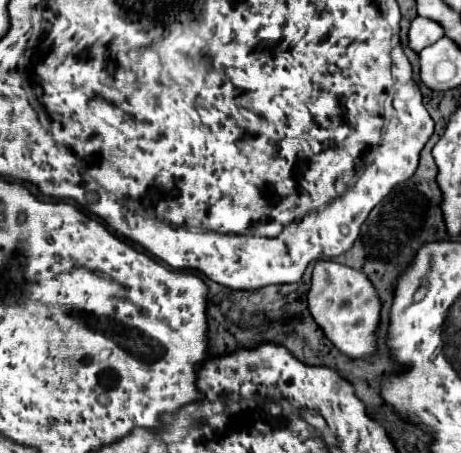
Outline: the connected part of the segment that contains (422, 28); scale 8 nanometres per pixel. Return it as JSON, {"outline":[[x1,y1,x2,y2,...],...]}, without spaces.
{"outline":[[415,18,409,28,409,48,413,52,421,52,423,48,435,44,439,38,443,38,443,28,437,22,431,22,429,18]]}

